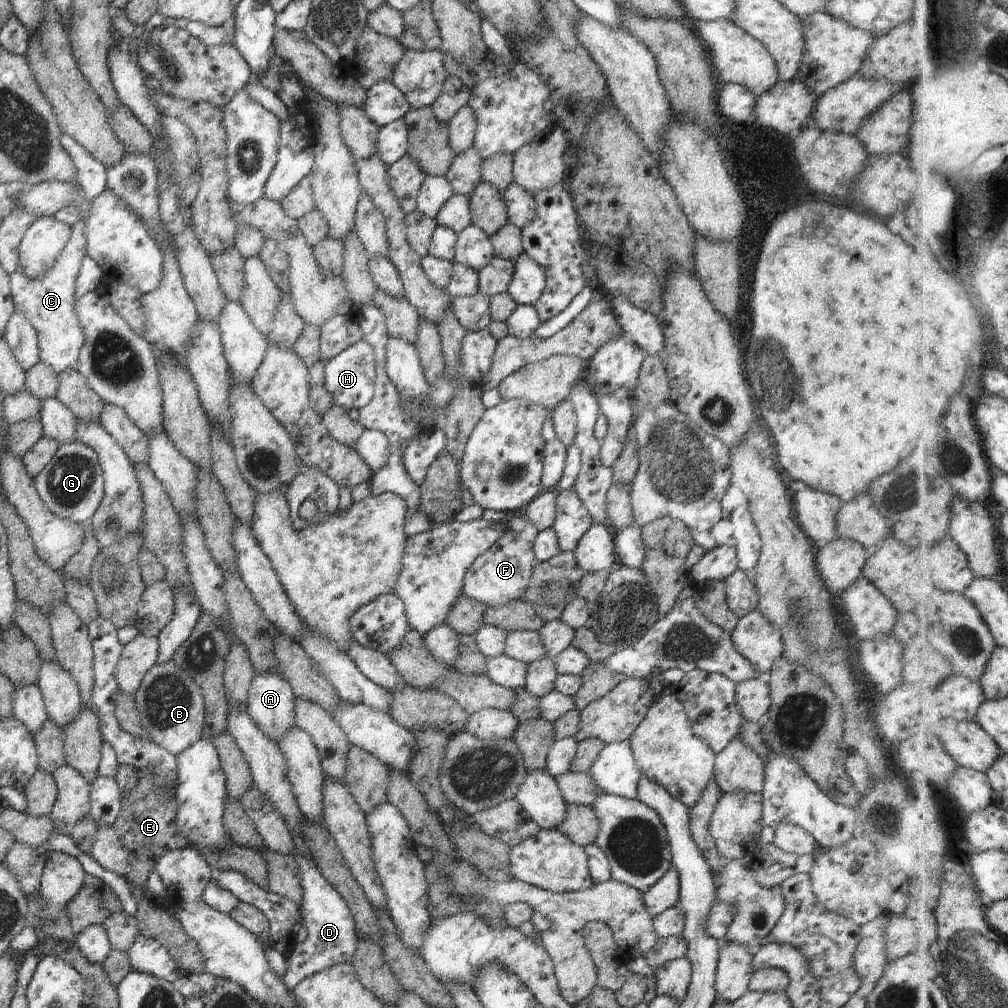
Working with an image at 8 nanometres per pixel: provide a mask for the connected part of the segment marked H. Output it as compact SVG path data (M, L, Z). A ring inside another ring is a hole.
M362 339L325 364L325 388L328 390L330 400L333 404L346 408L348 412L355 408L360 410L372 401L375 381L374 350Z

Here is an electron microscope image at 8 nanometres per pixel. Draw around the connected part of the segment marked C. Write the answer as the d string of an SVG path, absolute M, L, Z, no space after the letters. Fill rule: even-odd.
M79 221L71 227L73 234L52 268L44 272L42 278L30 278L20 268L9 276L15 310L22 312L38 338L39 358L58 374L70 368L76 369L80 348L84 345L85 335L78 324L74 312L76 280L81 270L82 260L86 257L86 240L84 240L85 222Z

